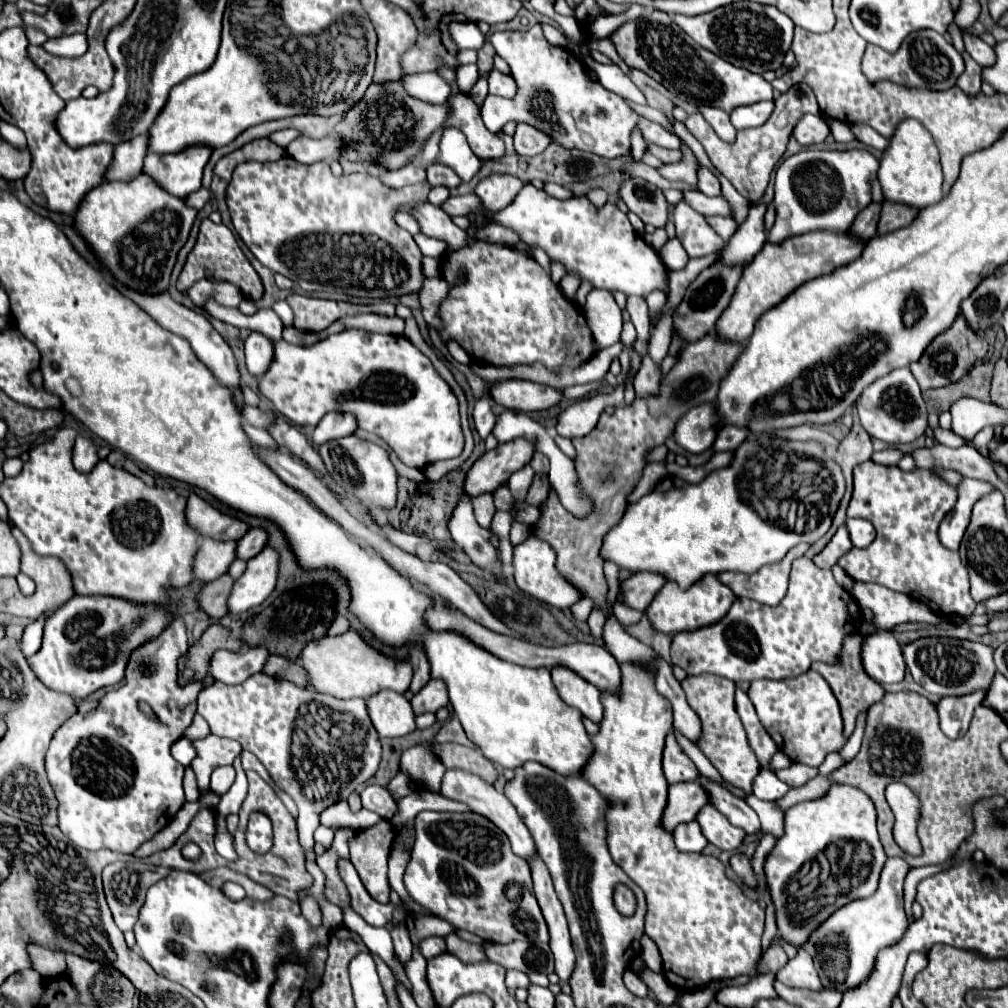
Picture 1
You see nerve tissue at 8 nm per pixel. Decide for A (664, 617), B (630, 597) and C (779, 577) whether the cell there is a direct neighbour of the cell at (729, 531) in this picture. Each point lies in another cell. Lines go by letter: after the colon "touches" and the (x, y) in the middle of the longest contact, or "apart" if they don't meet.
A: touches (692, 582)
B: touches (652, 572)
C: touches (766, 564)

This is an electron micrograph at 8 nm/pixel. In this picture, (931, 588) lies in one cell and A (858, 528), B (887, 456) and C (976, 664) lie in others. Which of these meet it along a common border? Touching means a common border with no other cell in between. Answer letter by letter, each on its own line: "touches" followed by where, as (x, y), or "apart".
A: touches (873, 528)
B: touches (883, 464)
C: apart

